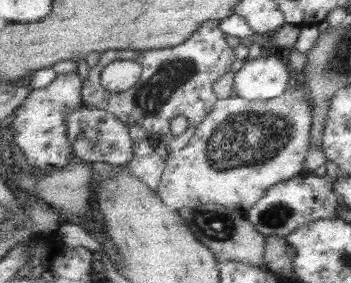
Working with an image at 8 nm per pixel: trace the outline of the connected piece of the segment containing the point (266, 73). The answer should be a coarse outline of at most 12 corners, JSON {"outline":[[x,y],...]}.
{"outline":[[284,53],[248,61],[234,89],[248,100],[272,100],[294,73]]}

